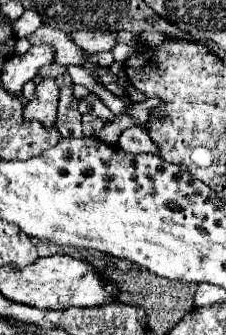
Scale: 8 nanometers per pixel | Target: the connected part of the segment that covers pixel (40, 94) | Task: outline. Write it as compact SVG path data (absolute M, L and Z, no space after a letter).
M44 77L36 85L36 93L34 93L32 101L28 101L24 107L24 119L26 121L40 121L48 129L54 127L56 109L58 109L58 95L60 95L60 89L54 83L54 79Z

